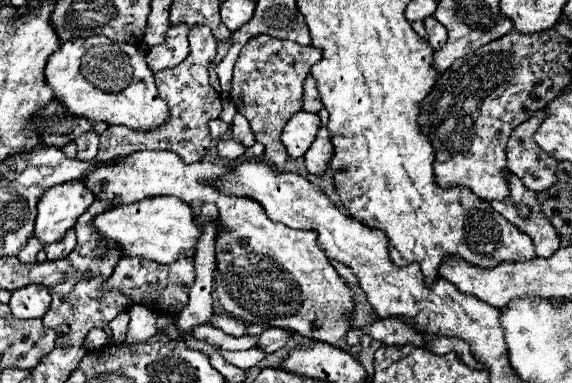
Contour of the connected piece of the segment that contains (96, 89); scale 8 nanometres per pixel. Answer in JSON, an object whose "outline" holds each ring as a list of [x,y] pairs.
{"outline":[[[88,37],[88,39],[72,39],[60,45],[60,49],[48,57],[44,77],[46,85],[54,91],[54,99],[60,99],[60,105],[72,115],[84,117],[88,121],[106,121],[110,125],[126,125],[130,129],[148,131],[162,125],[168,117],[166,101],[158,95],[154,85],[154,73],[146,65],[146,51],[142,47],[134,47],[128,43],[112,43],[108,37]]]}

